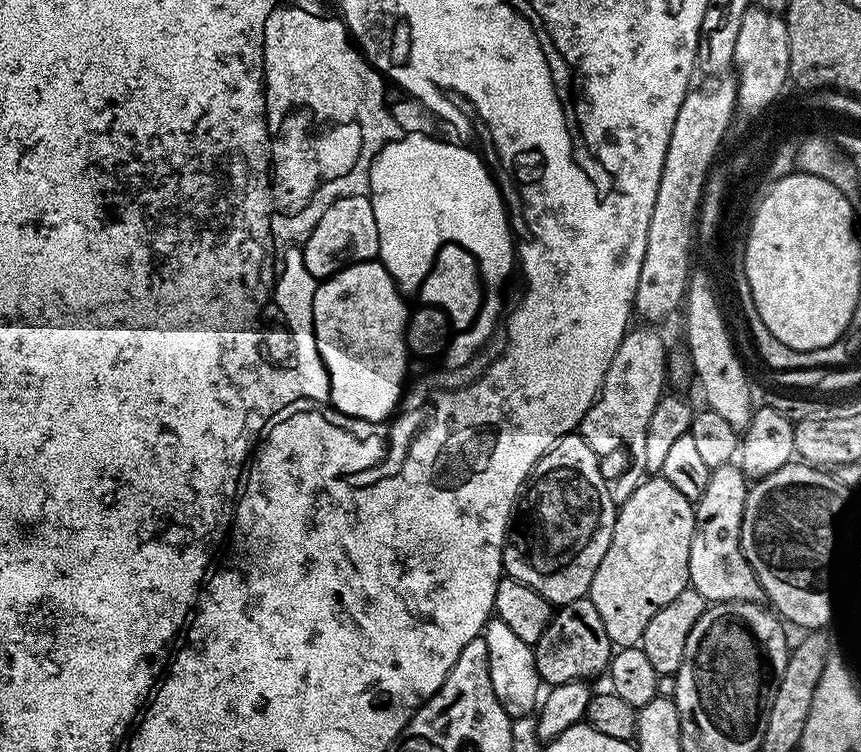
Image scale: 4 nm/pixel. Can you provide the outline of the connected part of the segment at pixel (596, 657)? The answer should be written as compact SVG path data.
M589 597L561 605L552 615L542 637L533 647L535 668L541 681L548 686L568 681L590 680L590 677L607 669L614 654L614 645L606 633L602 618Z

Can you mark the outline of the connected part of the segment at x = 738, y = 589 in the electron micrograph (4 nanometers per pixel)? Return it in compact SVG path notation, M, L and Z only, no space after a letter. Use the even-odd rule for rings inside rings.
M729 462L709 471L706 488L695 501L696 525L690 542L690 570L688 583L706 602L761 603L765 599L764 588L758 582L746 554L740 549L742 534L742 510L746 506L749 481L735 463Z

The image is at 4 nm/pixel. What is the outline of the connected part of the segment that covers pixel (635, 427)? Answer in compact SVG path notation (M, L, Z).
M644 326L648 328L633 327L626 332L622 342L619 344L618 350L615 351L614 358L611 359L610 366L604 375L603 386L600 393L596 397L590 410L583 416L583 422L580 424L579 435L590 445L591 449L601 458L607 458L608 455L616 450L626 448L630 456L629 466L622 475L616 480L609 483L610 500L619 508L623 505L630 494L634 492L640 481L646 476L646 429L649 426L650 417L654 412L657 402L664 394L664 380L667 379L667 357L668 349L661 336L652 328L652 326Z

